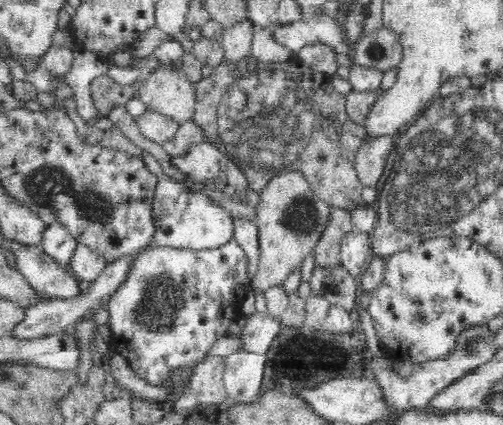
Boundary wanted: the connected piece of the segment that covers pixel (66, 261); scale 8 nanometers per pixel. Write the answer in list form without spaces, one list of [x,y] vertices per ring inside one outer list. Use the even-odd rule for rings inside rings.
[[[50,224],[45,231],[42,248],[58,265],[69,269],[78,244],[77,238],[64,226]]]

